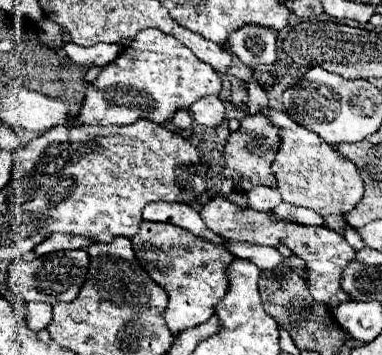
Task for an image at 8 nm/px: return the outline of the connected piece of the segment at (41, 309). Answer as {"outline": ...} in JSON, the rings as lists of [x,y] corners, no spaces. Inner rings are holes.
{"outline":[[[26,303],[26,315],[22,315],[24,323],[32,331],[40,331],[42,325],[48,325],[52,319],[52,305],[48,303]]]}

